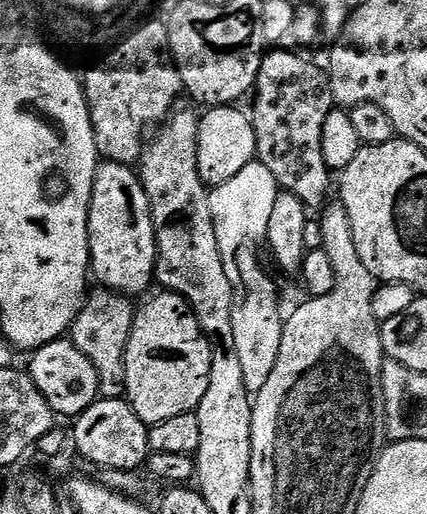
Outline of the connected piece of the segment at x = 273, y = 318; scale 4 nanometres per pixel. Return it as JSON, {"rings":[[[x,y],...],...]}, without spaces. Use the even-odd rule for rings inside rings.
{"rings":[[[258,160],[245,164],[237,176],[225,180],[225,184],[214,187],[209,193],[209,212],[213,212],[213,230],[217,232],[217,246],[221,248],[223,263],[228,274],[241,287],[242,297],[243,294],[247,297],[235,308],[233,340],[237,344],[241,368],[245,371],[245,388],[252,396],[265,388],[265,380],[269,380],[269,372],[273,372],[273,364],[277,364],[285,321],[284,311],[279,311],[279,290],[267,275],[263,258],[259,255],[259,249],[264,249],[267,241],[273,204],[280,193],[278,180]]]}

